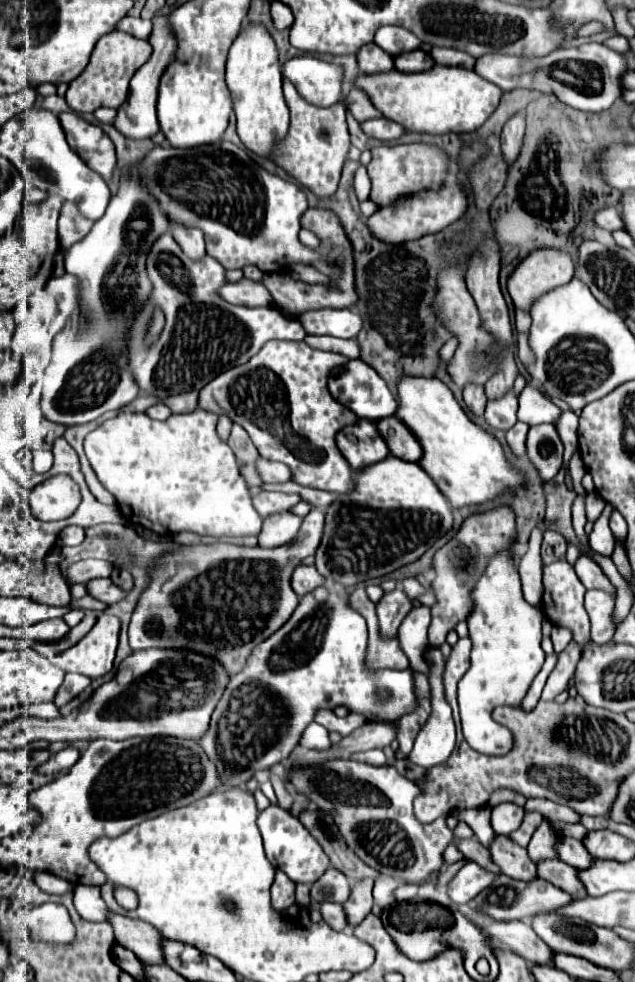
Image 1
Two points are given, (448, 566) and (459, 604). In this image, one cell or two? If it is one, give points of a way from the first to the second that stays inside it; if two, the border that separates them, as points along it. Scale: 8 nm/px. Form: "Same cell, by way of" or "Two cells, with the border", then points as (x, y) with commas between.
Same cell, by way of (452, 585)

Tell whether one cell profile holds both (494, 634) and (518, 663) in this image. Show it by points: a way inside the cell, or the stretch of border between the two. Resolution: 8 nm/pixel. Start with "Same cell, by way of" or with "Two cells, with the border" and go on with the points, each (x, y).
Same cell, by way of (501, 653)

